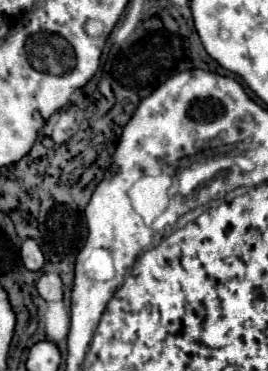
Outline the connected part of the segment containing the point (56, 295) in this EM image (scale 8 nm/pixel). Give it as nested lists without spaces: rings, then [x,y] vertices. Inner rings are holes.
[[[44,273],[38,281],[38,293],[46,299],[46,301],[62,301],[64,299],[64,289],[62,289],[62,281],[58,273]]]

